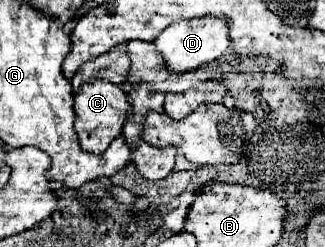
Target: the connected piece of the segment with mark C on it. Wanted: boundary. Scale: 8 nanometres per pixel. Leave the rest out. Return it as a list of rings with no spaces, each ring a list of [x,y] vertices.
[[[91,81],[85,83],[77,93],[75,93],[75,131],[79,135],[79,143],[83,151],[101,155],[115,137],[121,135],[125,121],[133,115],[133,107],[127,99],[127,93],[109,81]]]

